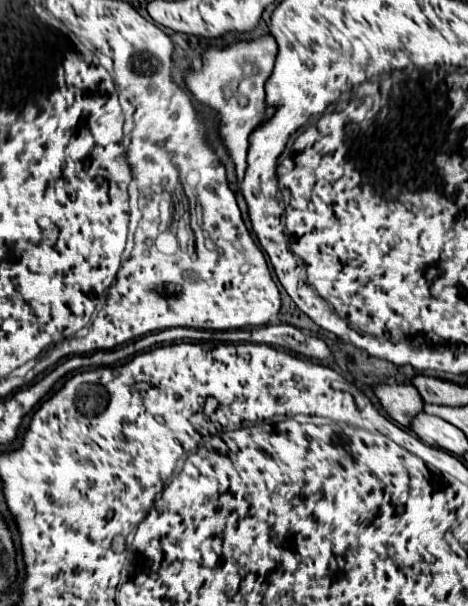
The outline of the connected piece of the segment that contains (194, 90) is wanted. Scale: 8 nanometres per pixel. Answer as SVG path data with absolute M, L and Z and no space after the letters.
M265 35L257 41L239 41L227 49L209 49L203 55L203 69L189 71L185 81L187 89L203 105L211 107L217 113L221 139L225 141L231 159L237 167L237 177L241 181L241 171L245 169L249 135L251 131L271 115L271 109L265 105L265 81L269 79L275 63L275 39Z

